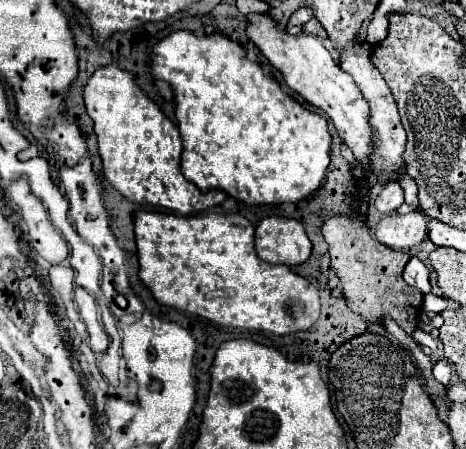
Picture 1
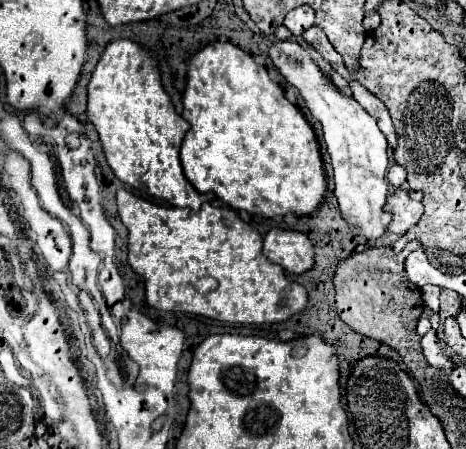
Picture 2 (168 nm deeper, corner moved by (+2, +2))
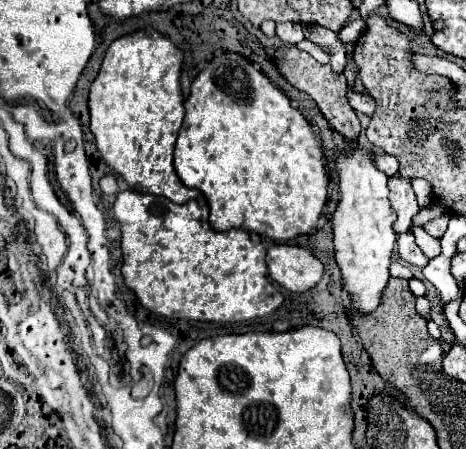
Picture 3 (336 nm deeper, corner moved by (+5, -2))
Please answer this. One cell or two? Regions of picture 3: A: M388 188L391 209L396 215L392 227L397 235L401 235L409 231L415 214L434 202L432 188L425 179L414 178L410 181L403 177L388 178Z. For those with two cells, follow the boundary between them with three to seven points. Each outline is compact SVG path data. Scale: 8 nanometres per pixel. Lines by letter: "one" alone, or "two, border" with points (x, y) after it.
A: two, border (410, 181), (414, 195), (420, 208)

